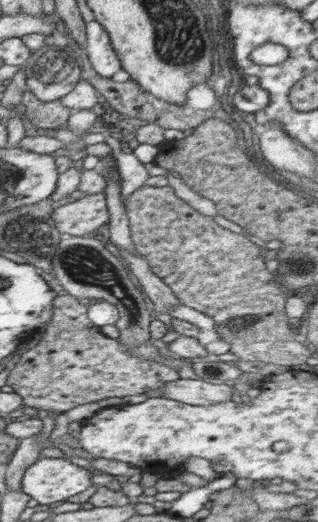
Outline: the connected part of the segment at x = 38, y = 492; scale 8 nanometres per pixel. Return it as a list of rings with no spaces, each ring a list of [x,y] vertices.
[[[40,457],[27,468],[21,488],[38,504],[53,504],[87,490],[92,485],[92,474],[87,468],[70,462],[67,457]]]

